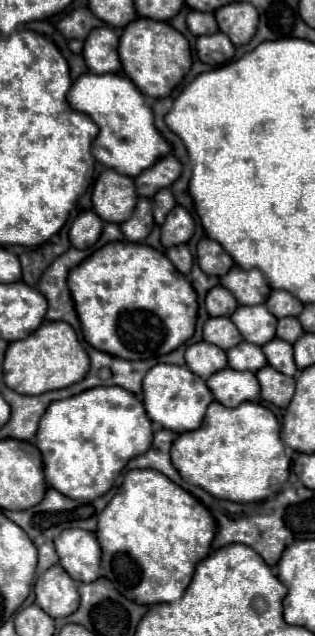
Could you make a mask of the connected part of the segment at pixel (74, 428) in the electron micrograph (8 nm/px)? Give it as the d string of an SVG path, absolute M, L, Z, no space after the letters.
M94 387L70 399L50 403L36 433L46 483L70 499L84 501L104 495L126 463L148 451L150 443L152 421L142 401L122 387Z

